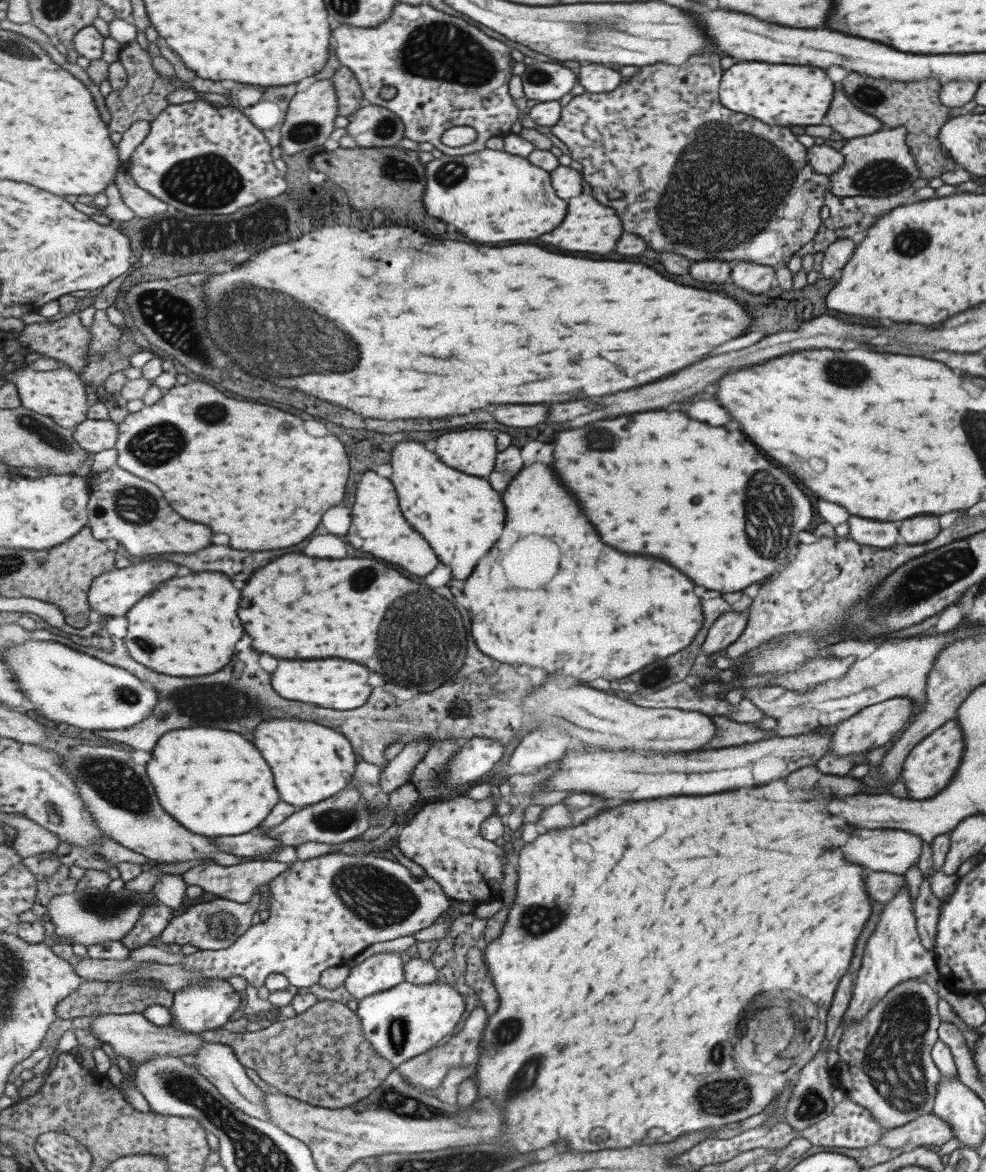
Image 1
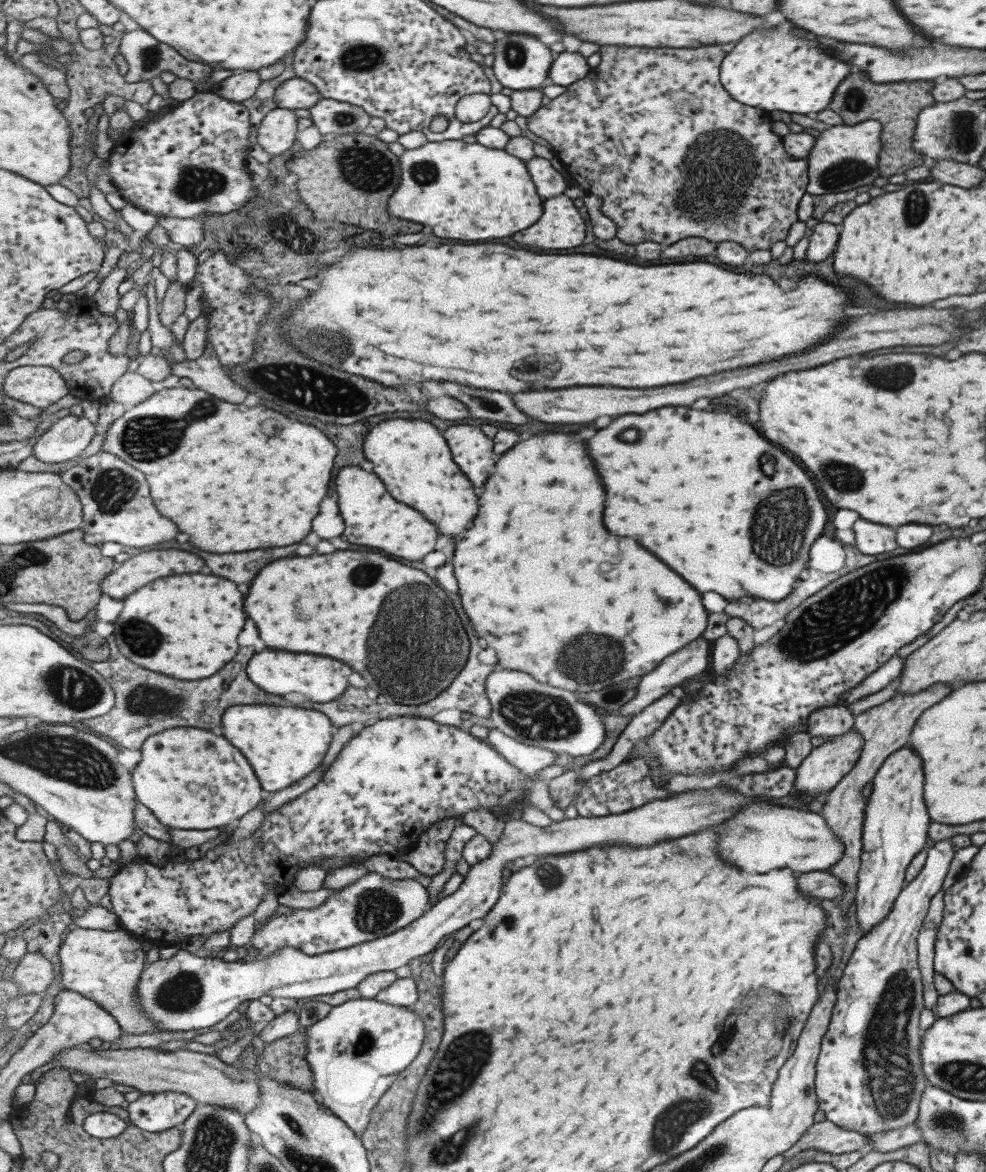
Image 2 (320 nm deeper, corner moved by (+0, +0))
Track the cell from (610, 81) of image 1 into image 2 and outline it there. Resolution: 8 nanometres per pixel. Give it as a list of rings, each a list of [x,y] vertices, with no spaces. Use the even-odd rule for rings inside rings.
[[[563,51],[553,61],[551,79],[553,85],[568,87],[579,80],[588,80],[591,69],[587,64],[587,57],[577,52]]]

